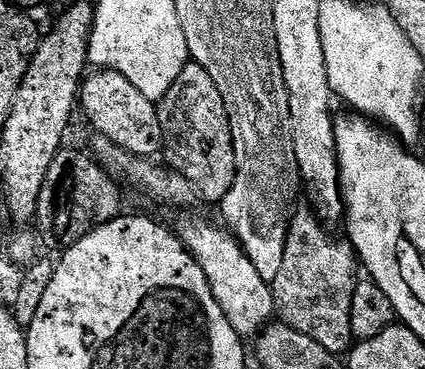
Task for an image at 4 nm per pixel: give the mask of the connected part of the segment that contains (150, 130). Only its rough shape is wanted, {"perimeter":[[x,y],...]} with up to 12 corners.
{"perimeter":[[98,69],[80,88],[97,134],[133,155],[163,150],[155,100]]}

